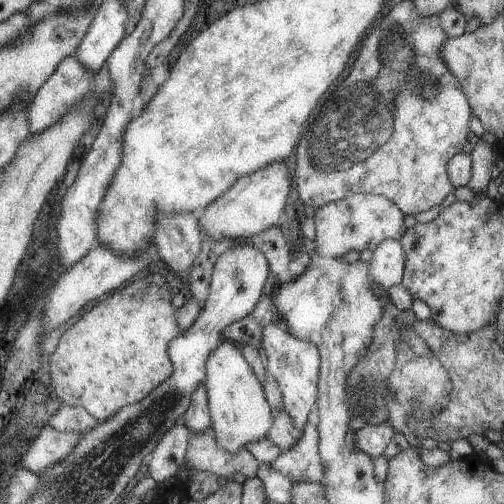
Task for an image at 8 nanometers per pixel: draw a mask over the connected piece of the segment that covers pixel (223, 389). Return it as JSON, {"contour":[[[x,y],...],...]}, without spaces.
{"contour":[[[226,339],[211,351],[207,360],[205,381],[211,426],[215,430],[215,438],[220,448],[232,453],[240,451],[248,442],[262,440],[272,427],[269,402],[264,398],[259,377],[254,376],[255,370],[244,357],[242,352]]]}

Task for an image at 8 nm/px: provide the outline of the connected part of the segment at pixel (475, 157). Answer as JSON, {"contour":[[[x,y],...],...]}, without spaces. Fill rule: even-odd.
{"contour":[[[481,138],[475,139],[474,148],[471,151],[472,172],[467,186],[478,195],[482,190],[486,191],[491,179],[492,165],[496,162],[493,147],[486,144]]]}

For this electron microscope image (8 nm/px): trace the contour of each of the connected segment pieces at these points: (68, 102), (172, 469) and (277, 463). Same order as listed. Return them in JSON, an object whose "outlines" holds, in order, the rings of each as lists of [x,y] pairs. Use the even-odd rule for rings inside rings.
{"outlines":[[[[74,54],[68,55],[56,68],[55,74],[32,98],[30,106],[28,106],[28,128],[31,134],[38,134],[42,130],[46,130],[48,126],[54,126],[54,123],[58,122],[66,112],[70,112],[84,96],[91,93],[94,76],[95,74],[90,74],[86,68],[82,70],[82,64],[74,58]]],[[[179,420],[159,440],[158,446],[152,451],[152,460],[146,471],[147,475],[158,484],[158,491],[162,490],[164,482],[175,476],[180,466],[185,464],[191,434],[188,426]]],[[[308,422],[298,442],[272,462],[272,470],[282,472],[292,482],[322,482],[324,462],[319,454],[319,426]]]]}

